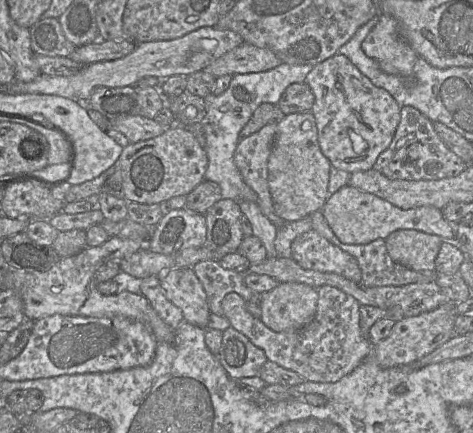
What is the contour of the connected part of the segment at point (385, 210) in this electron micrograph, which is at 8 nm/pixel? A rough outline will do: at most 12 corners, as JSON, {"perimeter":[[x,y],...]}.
{"perimeter":[[346,185],[322,214],[344,244],[363,245],[400,229],[454,241],[433,206],[401,209]]}

